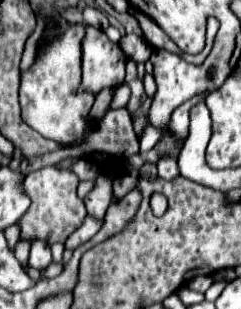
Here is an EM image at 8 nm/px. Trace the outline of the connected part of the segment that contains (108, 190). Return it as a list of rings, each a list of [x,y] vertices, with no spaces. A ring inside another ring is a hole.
[[[112,181],[97,182],[91,192],[84,198],[88,214],[103,219],[112,200]]]

